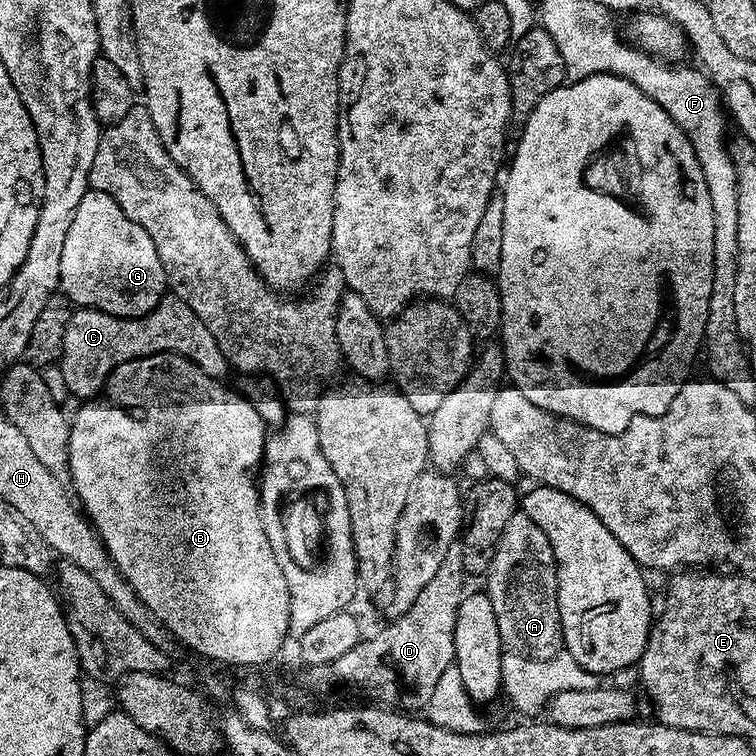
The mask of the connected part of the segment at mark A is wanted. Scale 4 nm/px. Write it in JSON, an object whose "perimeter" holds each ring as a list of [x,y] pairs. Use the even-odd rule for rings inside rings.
{"perimeter":[[[519,507],[506,526],[489,564],[486,580],[499,616],[503,647],[530,659],[549,657],[561,647],[558,559],[544,527]]]}

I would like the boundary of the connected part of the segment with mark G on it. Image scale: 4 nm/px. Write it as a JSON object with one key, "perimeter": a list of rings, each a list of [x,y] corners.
{"perimeter":[[[95,190],[85,191],[76,207],[70,234],[66,234],[66,246],[62,246],[59,287],[71,298],[73,305],[101,308],[128,320],[145,320],[147,316],[155,316],[174,296],[172,275],[154,238],[129,220],[104,192]]]}

